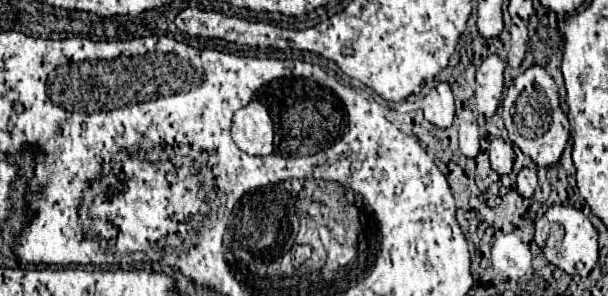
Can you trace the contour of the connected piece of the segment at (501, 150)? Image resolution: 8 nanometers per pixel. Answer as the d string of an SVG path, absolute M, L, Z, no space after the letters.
M492 139L490 149L488 149L488 155L490 155L490 165L492 165L492 169L494 169L498 175L510 175L516 155L514 155L512 147L510 147L504 139Z

